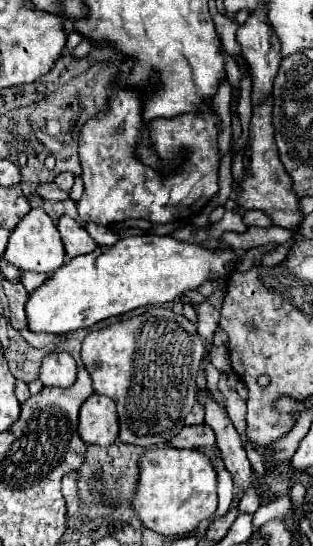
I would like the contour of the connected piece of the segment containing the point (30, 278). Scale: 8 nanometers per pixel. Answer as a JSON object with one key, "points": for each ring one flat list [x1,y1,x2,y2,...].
{"points":[[21,270,21,274,19,274,19,282,25,286,27,292,33,292,33,290,39,288,45,280,47,280,45,274,33,274,33,272,25,272,25,270]]}

